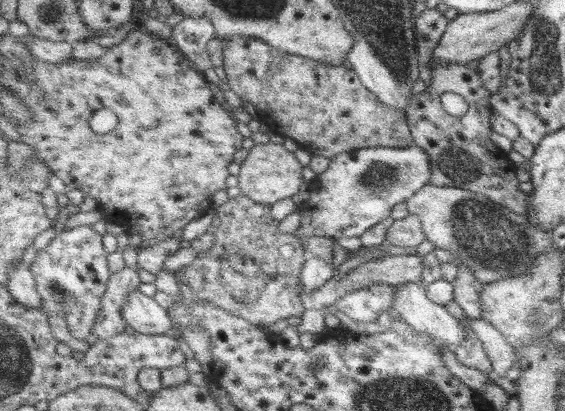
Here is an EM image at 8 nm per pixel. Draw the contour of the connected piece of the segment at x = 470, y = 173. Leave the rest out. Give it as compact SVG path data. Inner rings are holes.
M438 65L432 69L432 83L424 91L417 92L406 109L414 144L427 153L432 165L429 183L440 187L456 186L490 198L492 201L511 209L520 215L529 215L529 194L518 188L516 167L490 140L491 93L482 87L476 72L466 65ZM446 91L462 95L468 102L468 111L462 117L454 117L444 111L440 96Z

